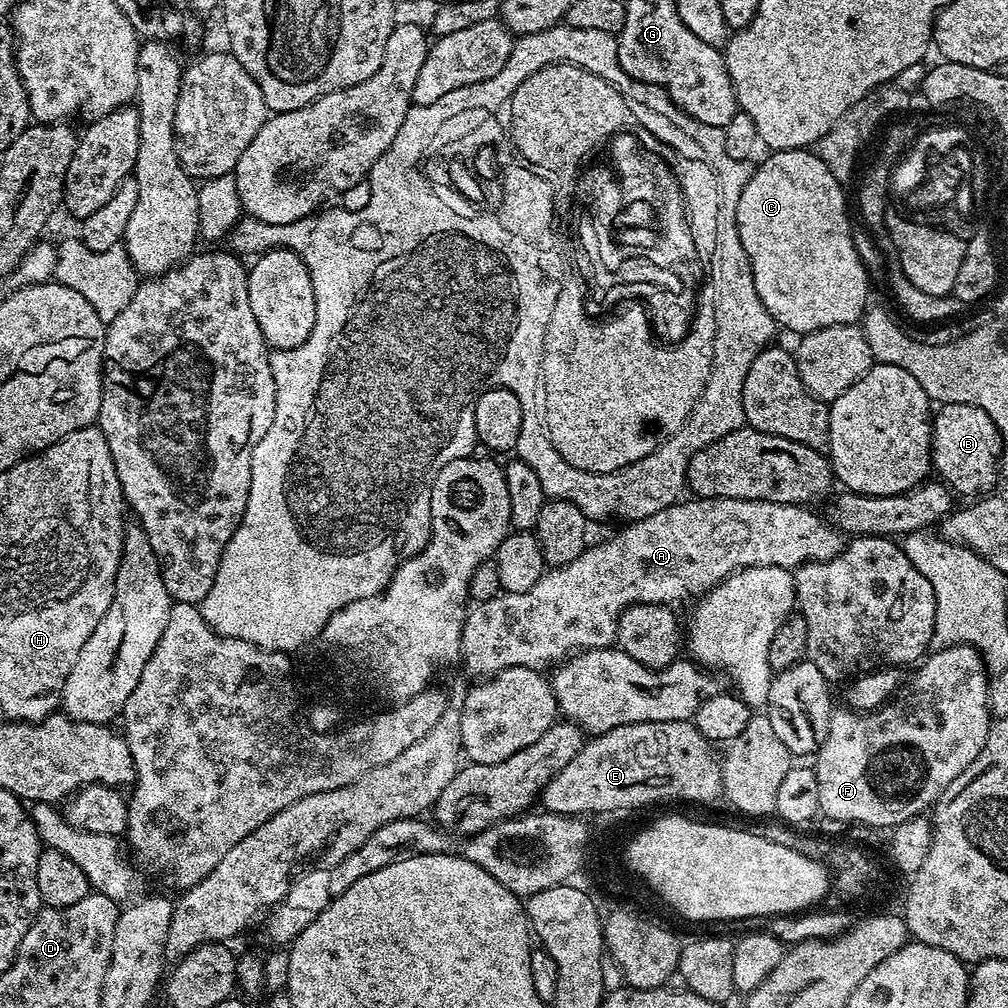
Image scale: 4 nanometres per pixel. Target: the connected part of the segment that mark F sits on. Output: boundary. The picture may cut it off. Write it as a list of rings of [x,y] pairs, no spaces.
[[[949,644],[937,647],[935,651],[923,657],[908,689],[907,684],[903,689],[904,697],[902,692],[899,698],[893,698],[871,712],[847,706],[833,711],[828,737],[814,756],[818,802],[823,815],[832,820],[845,820],[851,826],[891,830],[911,816],[927,813],[946,786],[950,786],[950,782],[982,754],[982,746],[986,746],[988,731],[994,723],[988,710],[989,669],[978,649],[969,644]]]

